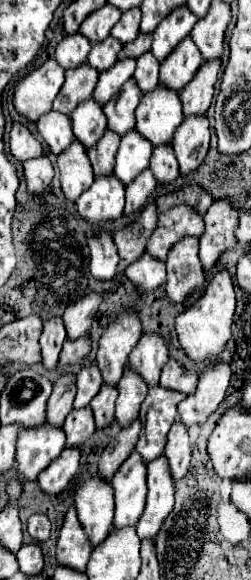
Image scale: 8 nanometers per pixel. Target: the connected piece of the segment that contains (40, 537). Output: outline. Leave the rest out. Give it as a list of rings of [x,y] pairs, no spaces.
[[[33,514],[27,522],[27,532],[31,534],[31,538],[41,544],[45,540],[49,540],[49,532],[51,532],[51,522],[45,514]]]

